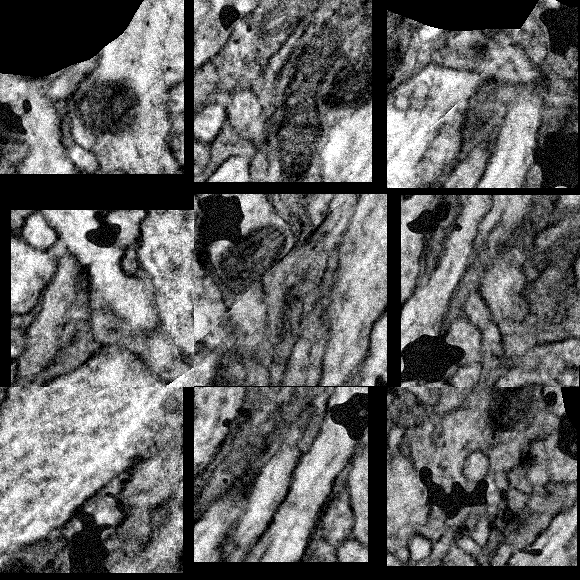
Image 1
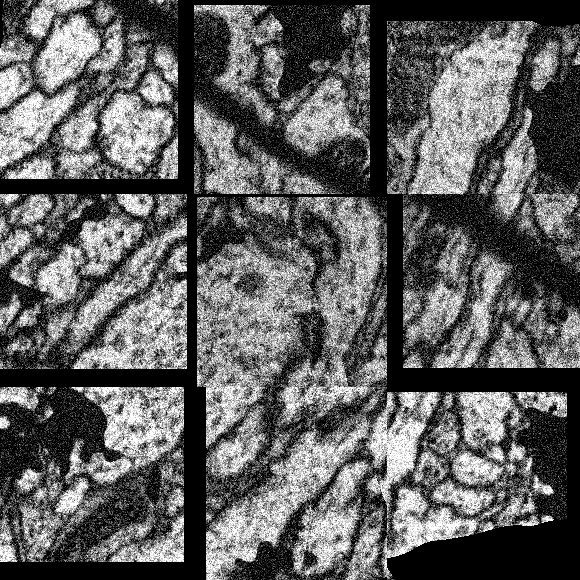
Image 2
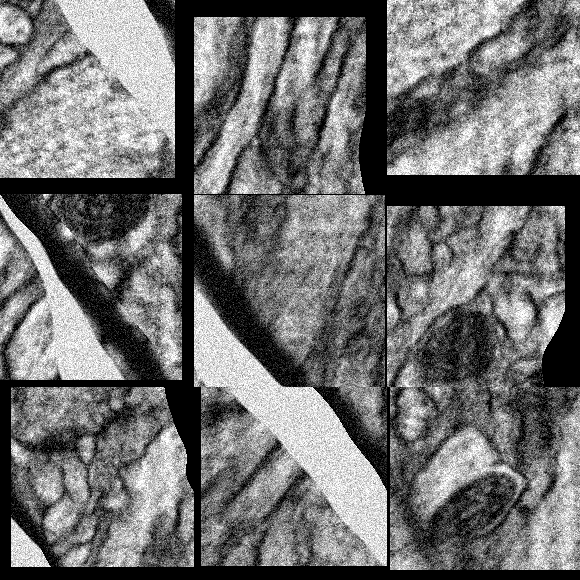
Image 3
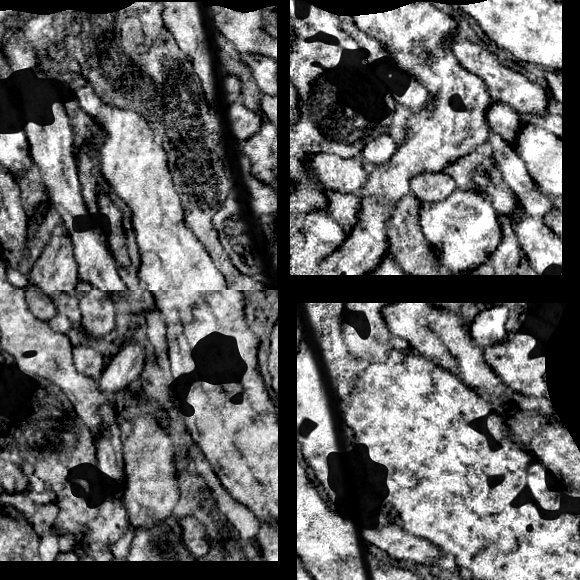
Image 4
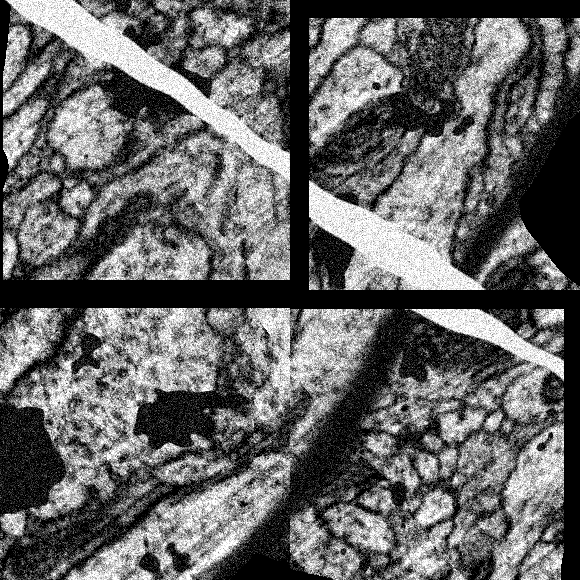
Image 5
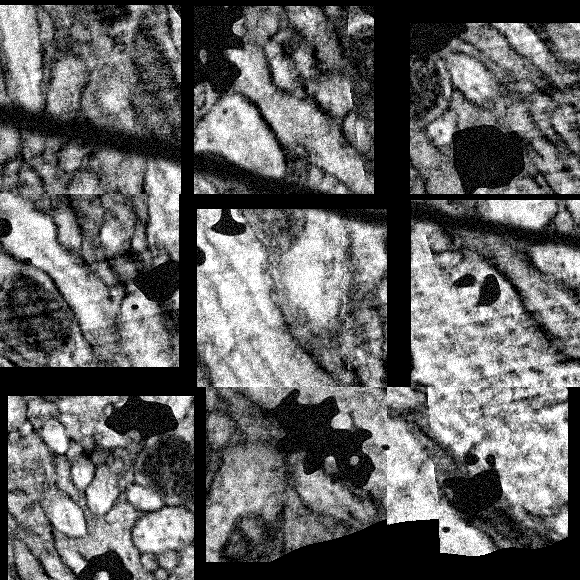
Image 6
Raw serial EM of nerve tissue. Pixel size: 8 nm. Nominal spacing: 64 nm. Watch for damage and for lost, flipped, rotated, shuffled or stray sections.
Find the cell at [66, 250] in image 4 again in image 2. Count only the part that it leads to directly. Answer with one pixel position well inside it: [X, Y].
[555, 201]

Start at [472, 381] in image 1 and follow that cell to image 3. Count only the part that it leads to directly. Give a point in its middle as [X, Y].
[412, 298]

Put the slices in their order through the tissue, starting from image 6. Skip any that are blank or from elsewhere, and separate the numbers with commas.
6, 5, 4, 3, 2, 1

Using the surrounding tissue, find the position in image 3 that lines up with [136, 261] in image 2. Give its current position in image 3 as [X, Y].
[13, 85]

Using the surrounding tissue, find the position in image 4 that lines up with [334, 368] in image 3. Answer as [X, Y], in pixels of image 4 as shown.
[164, 444]

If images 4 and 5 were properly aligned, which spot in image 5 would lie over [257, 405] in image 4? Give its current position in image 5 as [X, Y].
[307, 363]

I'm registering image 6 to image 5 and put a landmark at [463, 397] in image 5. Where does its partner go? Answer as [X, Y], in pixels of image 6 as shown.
[53, 407]

